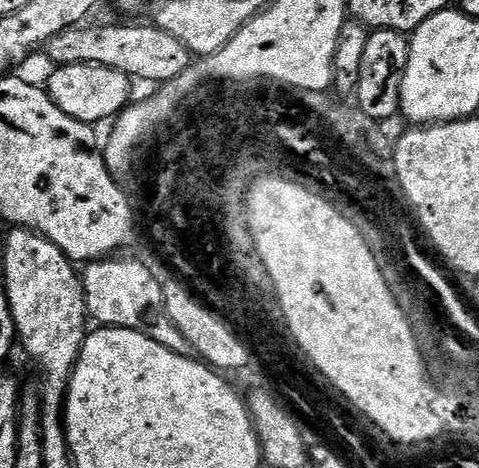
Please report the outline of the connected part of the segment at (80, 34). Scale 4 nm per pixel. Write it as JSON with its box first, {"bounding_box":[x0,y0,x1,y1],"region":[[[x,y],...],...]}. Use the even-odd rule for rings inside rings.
{"bounding_box":[47,23,191,85],"region":[[[133,23],[130,27],[89,27],[78,25],[70,31],[59,33],[47,44],[49,59],[53,65],[66,67],[76,63],[94,63],[111,69],[119,69],[130,80],[146,79],[152,85],[164,85],[176,81],[190,65],[191,53],[179,37],[159,29],[155,25],[144,27]]]}

